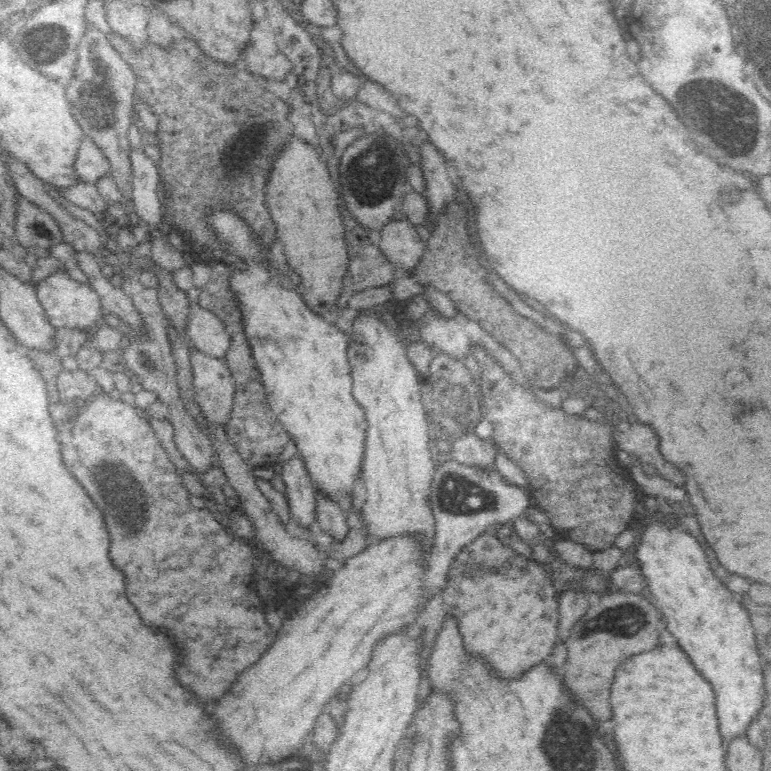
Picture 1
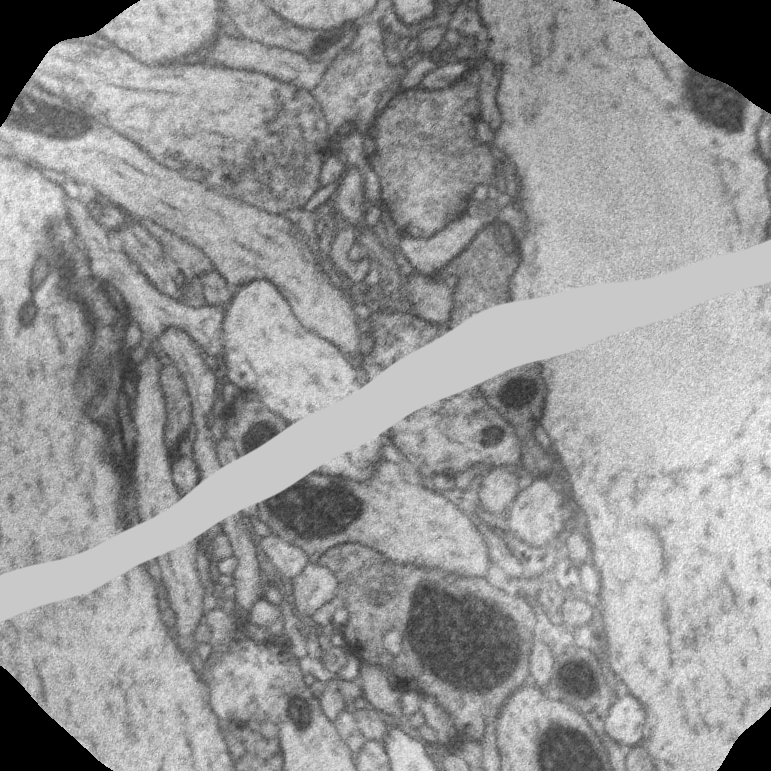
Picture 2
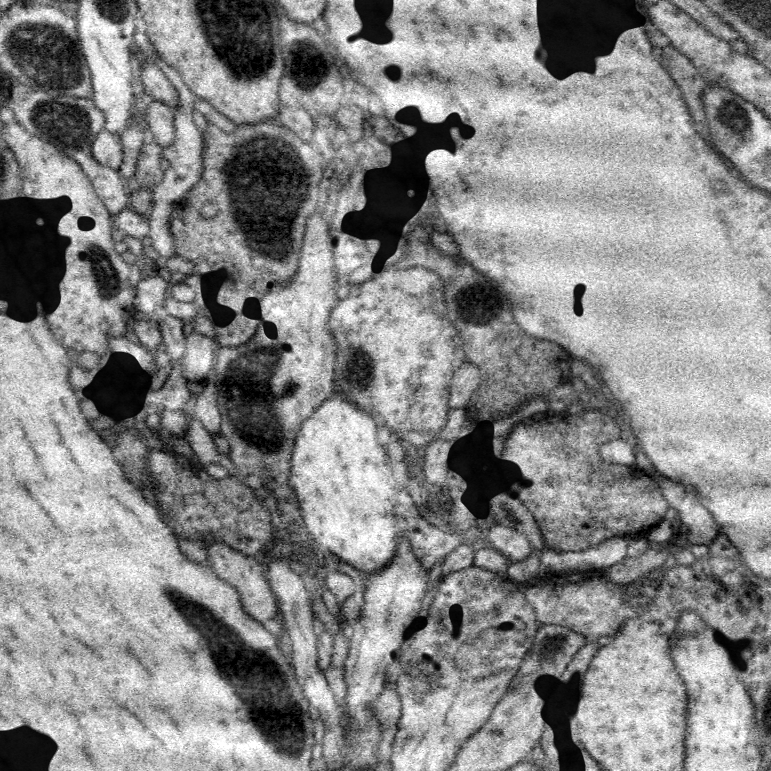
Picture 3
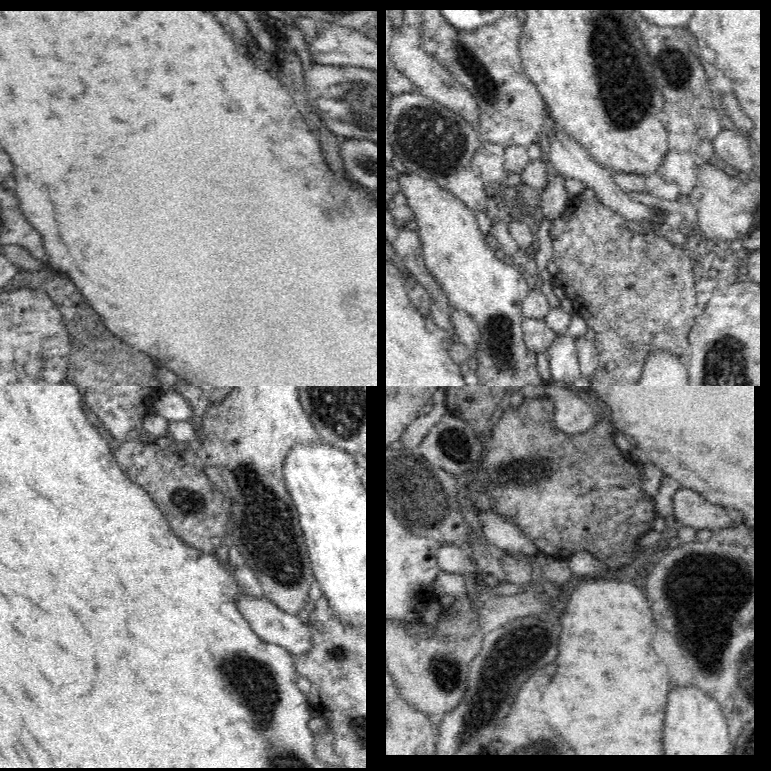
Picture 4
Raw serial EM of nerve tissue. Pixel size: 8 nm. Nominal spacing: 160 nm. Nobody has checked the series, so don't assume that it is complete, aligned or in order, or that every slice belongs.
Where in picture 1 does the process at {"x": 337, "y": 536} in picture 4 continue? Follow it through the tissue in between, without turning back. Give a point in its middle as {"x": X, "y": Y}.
{"x": 304, "y": 363}

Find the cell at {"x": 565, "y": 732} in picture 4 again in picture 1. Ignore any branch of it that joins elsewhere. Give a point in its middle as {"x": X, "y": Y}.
{"x": 666, "y": 733}

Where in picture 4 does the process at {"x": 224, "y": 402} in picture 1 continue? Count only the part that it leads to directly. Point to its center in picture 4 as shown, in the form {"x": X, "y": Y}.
{"x": 564, "y": 367}

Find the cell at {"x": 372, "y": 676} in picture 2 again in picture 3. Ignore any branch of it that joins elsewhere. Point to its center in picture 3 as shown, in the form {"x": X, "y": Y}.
{"x": 149, "y": 174}

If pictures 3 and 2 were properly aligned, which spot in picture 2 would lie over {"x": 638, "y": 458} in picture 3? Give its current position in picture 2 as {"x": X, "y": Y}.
{"x": 487, "y": 124}

